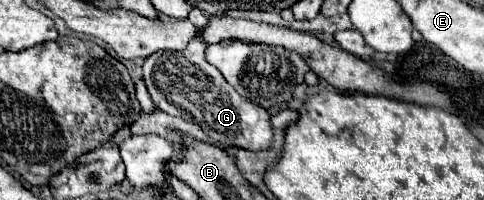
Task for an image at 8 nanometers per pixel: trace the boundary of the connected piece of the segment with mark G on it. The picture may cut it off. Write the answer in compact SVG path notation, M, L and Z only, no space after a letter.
M192 39L176 57L162 57L162 51L150 55L144 61L144 83L152 101L168 115L200 125L200 129L220 145L236 145L252 151L268 147L272 141L270 115L260 105L240 97L226 79L220 77L218 69L206 63L204 49L206 45L200 39Z

